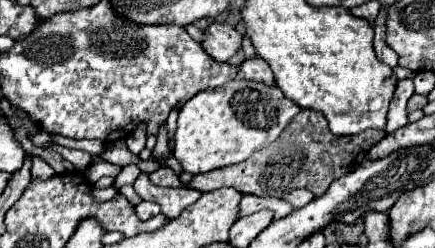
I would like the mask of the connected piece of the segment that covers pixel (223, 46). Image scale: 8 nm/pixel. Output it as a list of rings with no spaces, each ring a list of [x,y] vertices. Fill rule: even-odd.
[[[213,23],[205,29],[203,49],[215,61],[229,61],[241,49],[241,41],[243,35],[235,27],[227,23]]]

